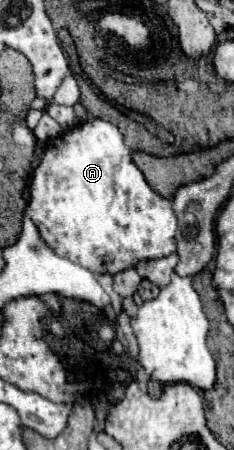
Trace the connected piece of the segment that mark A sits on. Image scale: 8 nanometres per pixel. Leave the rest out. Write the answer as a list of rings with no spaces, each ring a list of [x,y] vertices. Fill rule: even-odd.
[[[90,118],[50,140],[32,178],[26,214],[34,220],[44,242],[54,248],[58,256],[64,256],[92,272],[112,274],[136,266],[140,260],[168,256],[176,250],[176,216],[172,202],[158,196],[148,186],[130,154],[132,152],[126,148],[120,130],[100,118]]]

